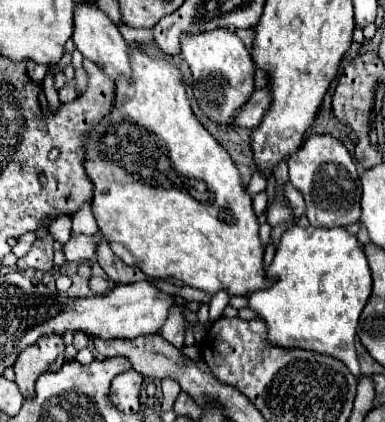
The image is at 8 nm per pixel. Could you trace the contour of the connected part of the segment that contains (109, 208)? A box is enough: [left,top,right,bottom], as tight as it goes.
[85,46,271,296]

